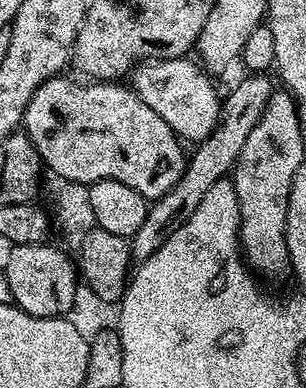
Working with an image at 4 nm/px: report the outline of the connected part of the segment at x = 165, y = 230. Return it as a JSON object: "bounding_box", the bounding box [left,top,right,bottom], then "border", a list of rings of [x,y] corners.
{"bounding_box":[131,74,275,262],"border":[[[249,74],[246,80],[241,80],[229,92],[229,97],[224,97],[219,108],[219,119],[211,135],[205,137],[196,145],[197,148],[188,157],[185,173],[163,194],[158,200],[152,201],[147,210],[147,218],[143,218],[143,226],[131,238],[131,256],[134,261],[140,262],[151,258],[159,246],[173,233],[176,228],[183,226],[187,218],[199,206],[199,202],[215,186],[219,179],[228,177],[233,171],[234,164],[239,158],[239,150],[243,150],[243,142],[247,142],[247,134],[255,128],[255,122],[261,117],[261,112],[272,98],[275,85],[265,74]]]}

